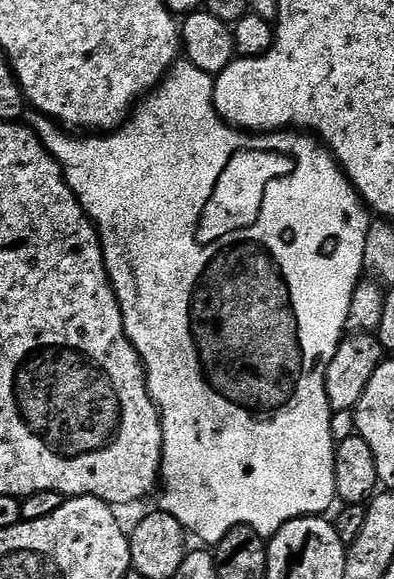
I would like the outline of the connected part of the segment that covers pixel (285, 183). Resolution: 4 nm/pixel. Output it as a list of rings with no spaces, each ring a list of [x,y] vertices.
[[[178,63],[171,68],[167,78],[149,94],[145,99],[138,102],[133,110],[132,116],[126,124],[119,129],[113,130],[105,135],[74,135],[69,137],[67,130],[59,122],[41,115],[35,116],[32,128],[42,140],[43,145],[49,151],[51,157],[62,166],[66,181],[70,184],[70,189],[78,197],[82,204],[82,209],[86,216],[94,223],[94,228],[98,230],[98,235],[102,243],[102,258],[106,261],[106,274],[110,276],[110,284],[114,286],[114,293],[118,296],[118,306],[122,308],[122,322],[128,340],[134,344],[134,350],[142,359],[146,371],[146,386],[150,388],[150,395],[154,399],[155,405],[160,410],[162,419],[162,467],[160,470],[160,481],[166,484],[166,494],[162,497],[161,512],[171,513],[176,520],[182,524],[183,530],[187,534],[199,537],[202,542],[210,547],[217,547],[226,535],[237,525],[246,525],[254,528],[269,539],[280,531],[280,527],[287,521],[297,517],[313,517],[325,514],[326,508],[330,504],[335,504],[336,494],[334,491],[334,450],[336,442],[330,434],[330,418],[332,410],[326,398],[326,368],[332,363],[339,345],[344,340],[344,330],[346,321],[349,319],[349,305],[352,303],[353,291],[357,288],[360,278],[363,276],[365,263],[365,237],[370,229],[372,222],[371,214],[367,206],[358,195],[358,190],[354,188],[349,177],[342,172],[337,161],[334,160],[329,149],[323,147],[313,136],[307,135],[302,131],[275,131],[272,133],[248,133],[227,125],[218,112],[214,109],[214,77],[209,73],[200,71],[200,67],[189,63]]]

